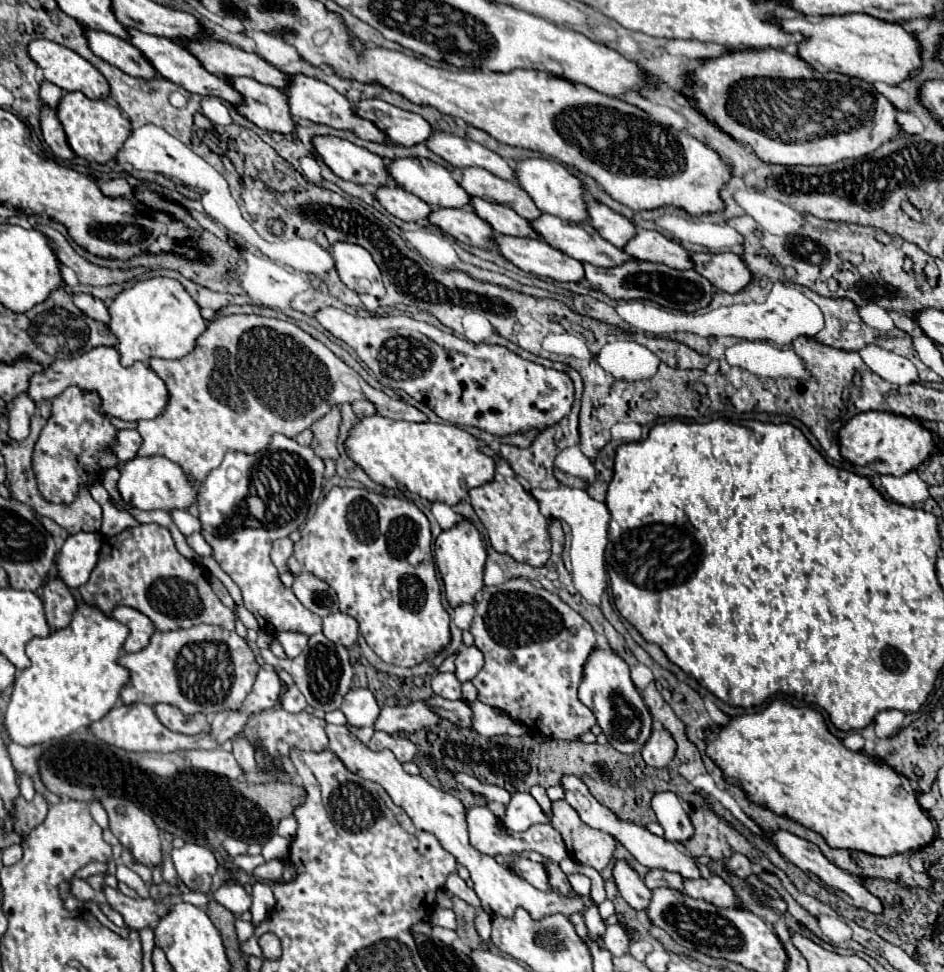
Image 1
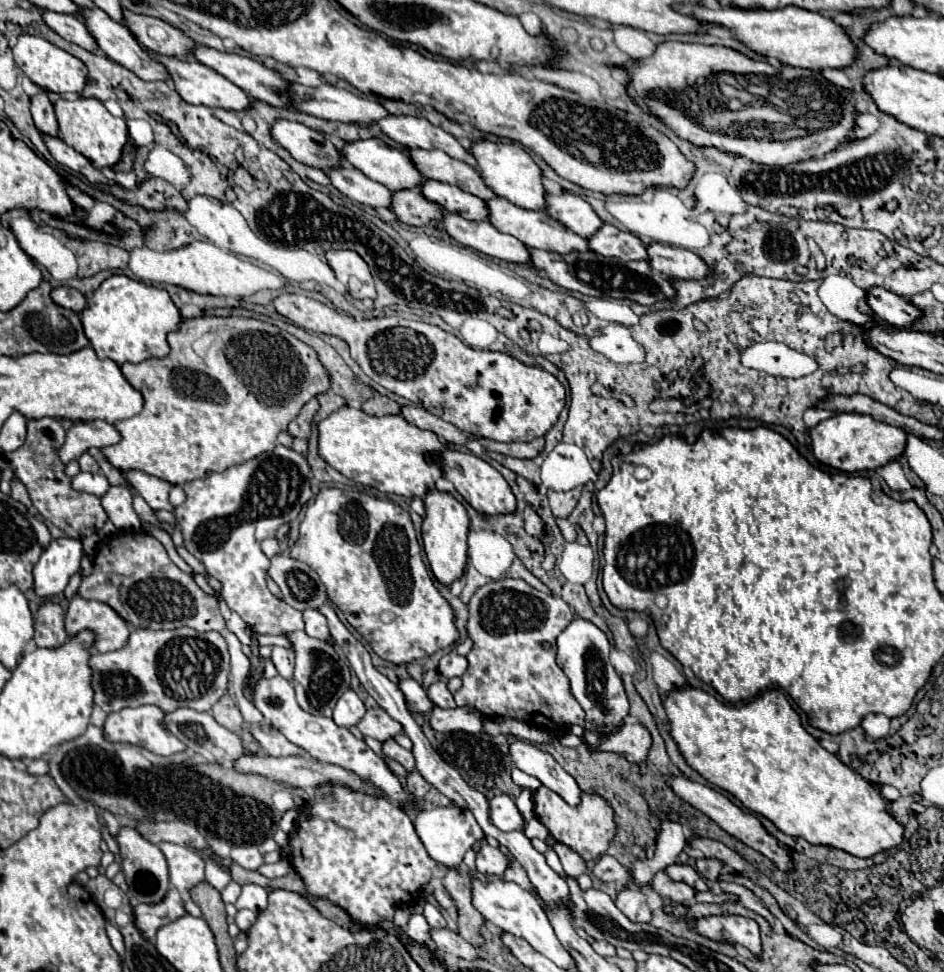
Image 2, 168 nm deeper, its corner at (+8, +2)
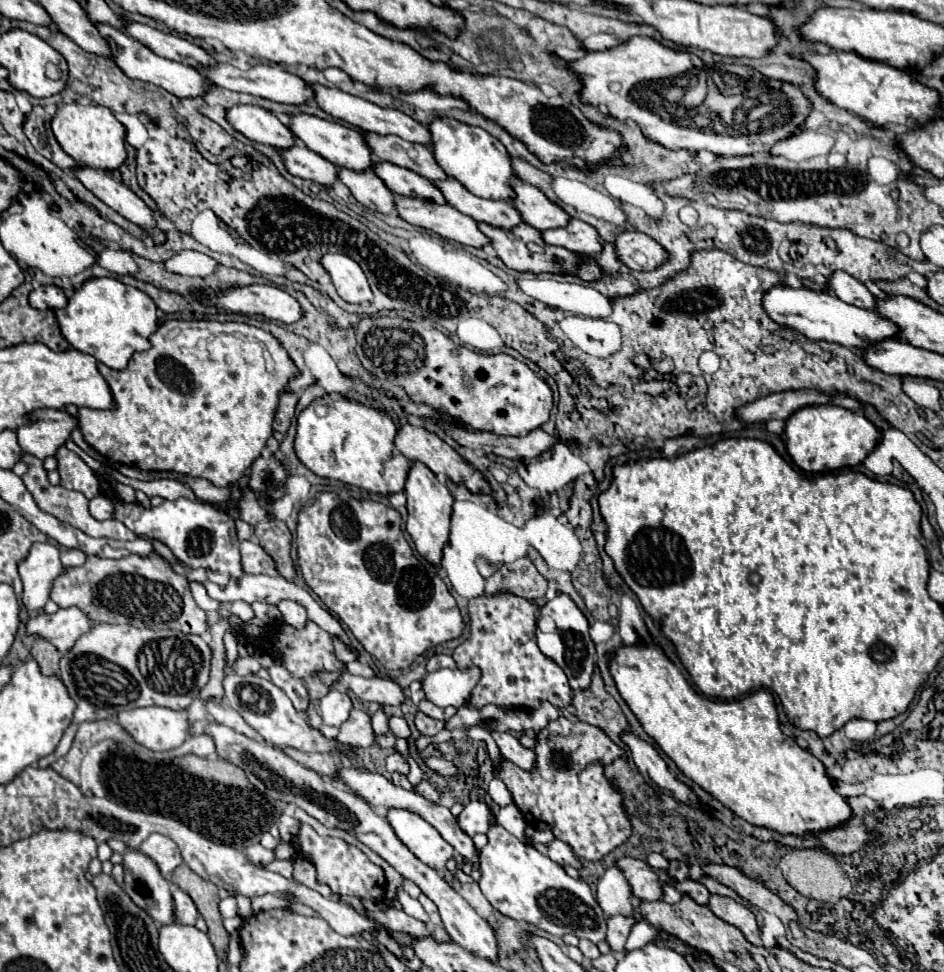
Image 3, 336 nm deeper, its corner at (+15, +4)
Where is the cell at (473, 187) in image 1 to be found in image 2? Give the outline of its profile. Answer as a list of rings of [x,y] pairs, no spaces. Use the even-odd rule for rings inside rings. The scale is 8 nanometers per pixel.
[[[415,148],[415,150],[409,150],[409,156],[417,164],[419,172],[429,180],[439,180],[439,182],[459,186],[463,192],[475,194],[483,200],[497,198],[497,194],[483,182],[483,178],[479,178],[479,172],[475,168],[471,168],[469,164],[461,160],[447,156],[441,150]]]

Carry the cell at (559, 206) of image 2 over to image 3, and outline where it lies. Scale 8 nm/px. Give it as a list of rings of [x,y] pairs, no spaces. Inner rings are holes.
[[[512,178],[512,204],[524,216],[524,222],[536,230],[550,230],[568,224],[570,216],[550,202],[538,188],[522,182],[520,178]]]

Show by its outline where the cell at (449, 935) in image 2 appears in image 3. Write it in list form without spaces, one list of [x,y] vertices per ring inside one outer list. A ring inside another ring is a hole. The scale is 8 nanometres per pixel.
[[[386,908],[382,914],[384,914],[386,928],[390,928],[394,932],[406,932],[406,934],[412,934],[412,936],[428,936],[430,934],[422,922],[404,914],[402,910]]]

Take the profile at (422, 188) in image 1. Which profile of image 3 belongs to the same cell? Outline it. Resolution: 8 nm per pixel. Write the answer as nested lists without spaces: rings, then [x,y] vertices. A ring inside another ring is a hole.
[[[300,112],[300,114],[288,114],[288,118],[290,118],[288,128],[296,136],[296,140],[300,140],[302,144],[306,144],[308,150],[312,150],[318,156],[326,158],[334,166],[346,166],[346,168],[356,170],[356,172],[364,172],[364,170],[368,170],[372,166],[372,152],[368,150],[368,146],[364,142],[364,136],[358,130],[342,126],[340,122],[324,120],[324,118],[312,116],[312,114],[304,114],[304,112]]]

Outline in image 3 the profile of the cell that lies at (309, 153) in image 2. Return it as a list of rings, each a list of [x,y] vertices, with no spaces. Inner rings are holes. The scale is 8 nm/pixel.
[[[236,104],[226,110],[226,120],[248,140],[274,146],[278,150],[292,146],[292,132],[268,110],[250,104]]]

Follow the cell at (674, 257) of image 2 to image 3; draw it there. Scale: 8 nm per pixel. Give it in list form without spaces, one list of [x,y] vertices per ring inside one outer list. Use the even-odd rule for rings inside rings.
[[[624,230],[614,240],[618,260],[630,270],[654,270],[668,260],[666,250],[638,230]]]

